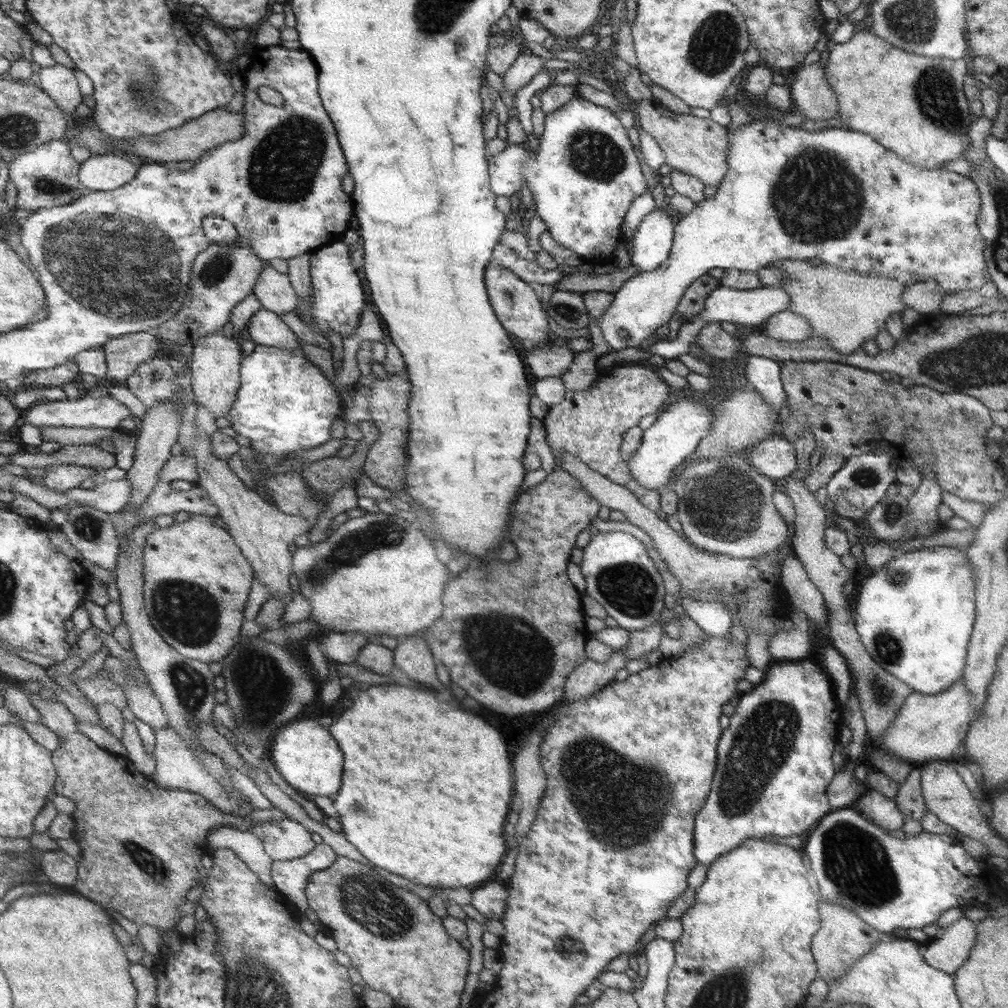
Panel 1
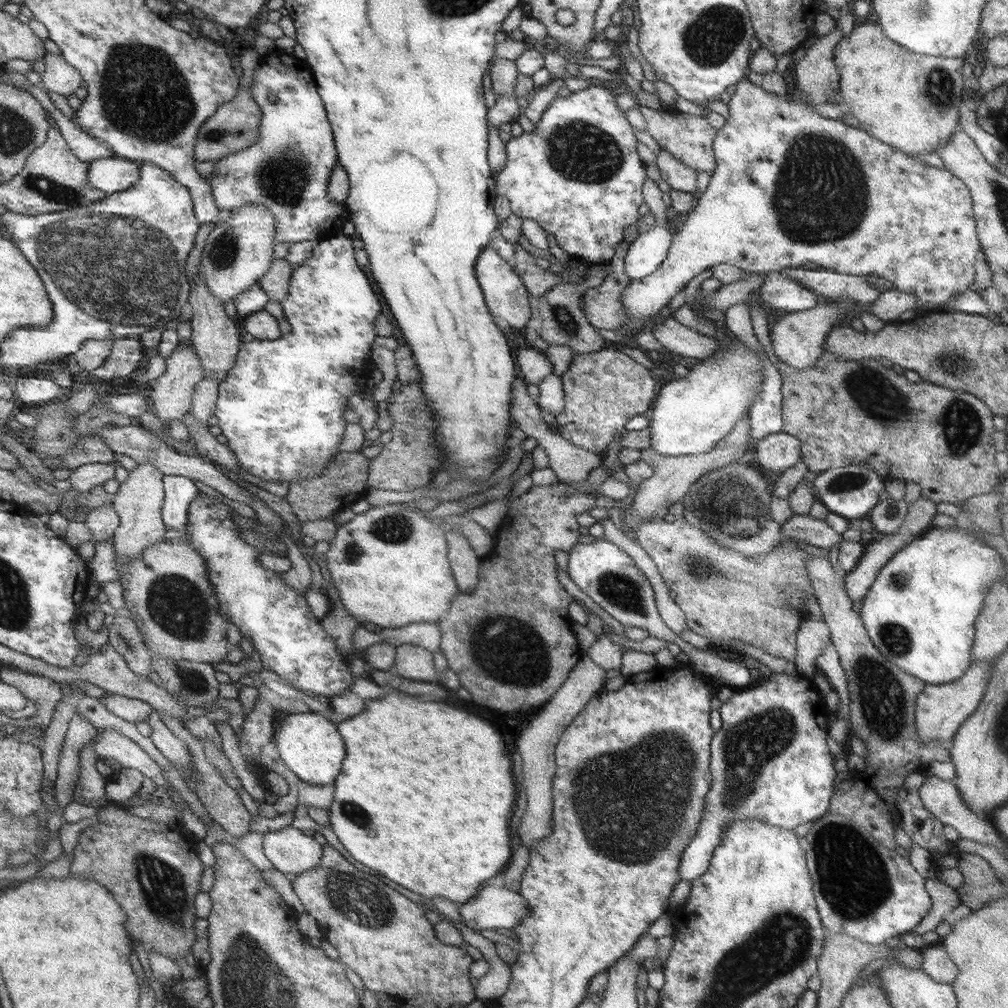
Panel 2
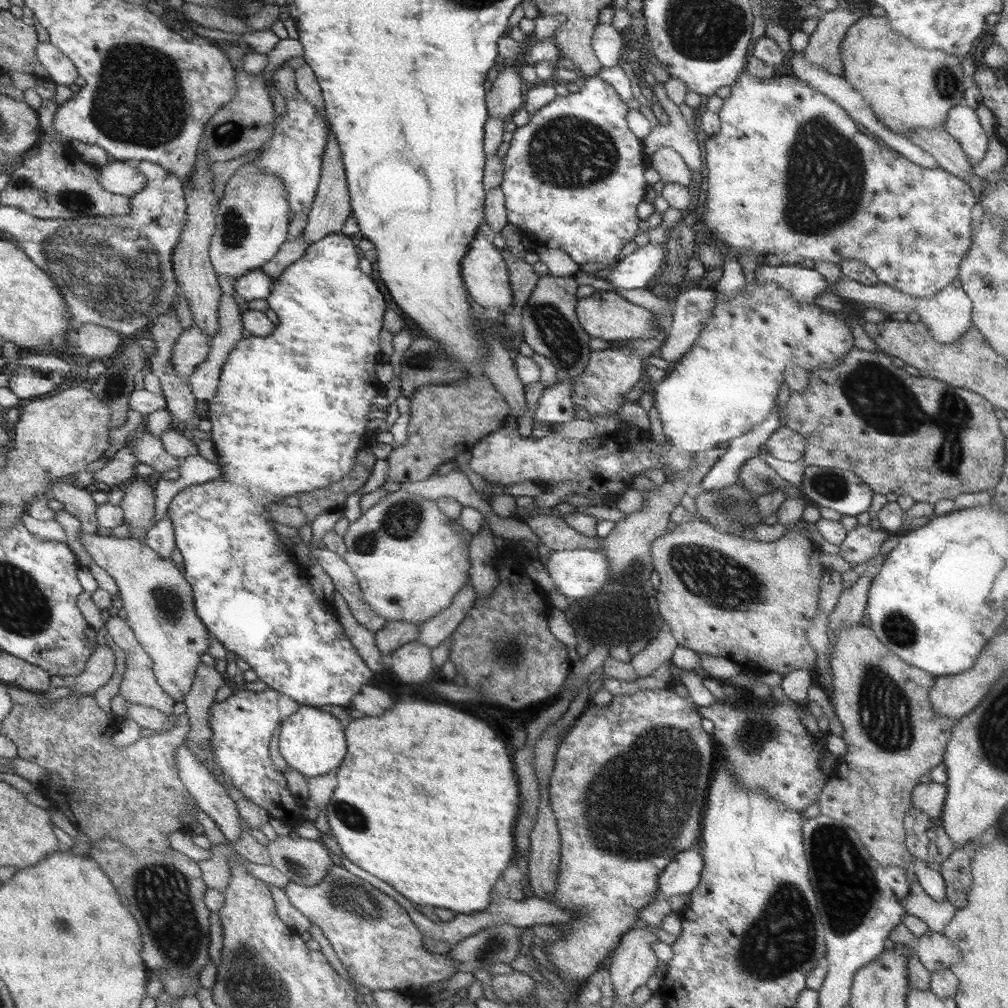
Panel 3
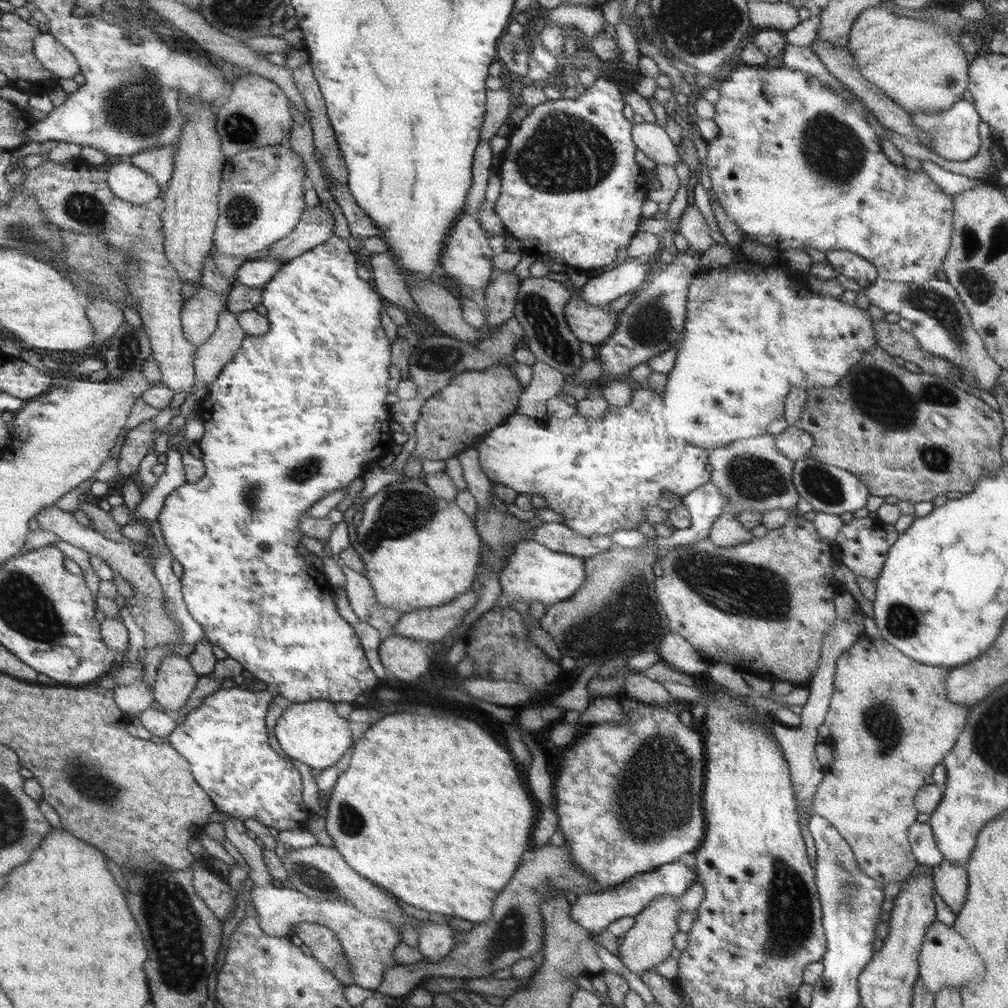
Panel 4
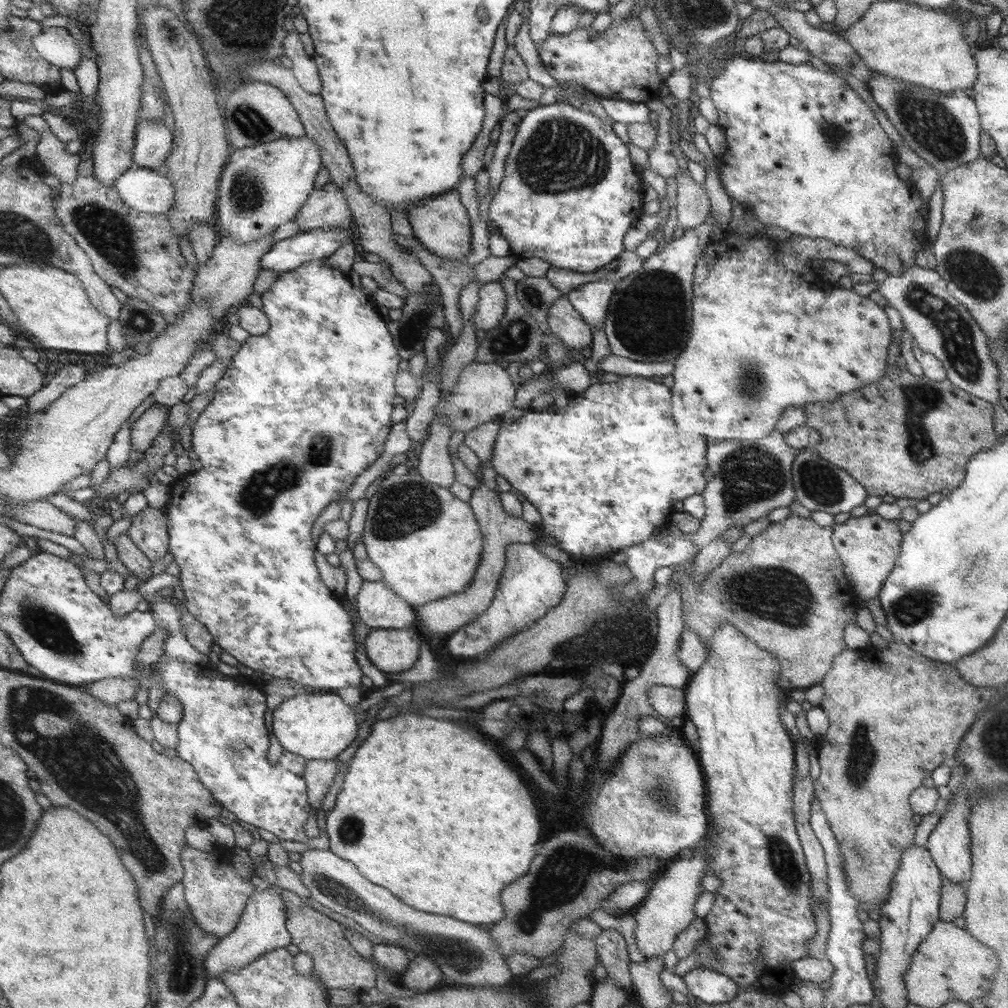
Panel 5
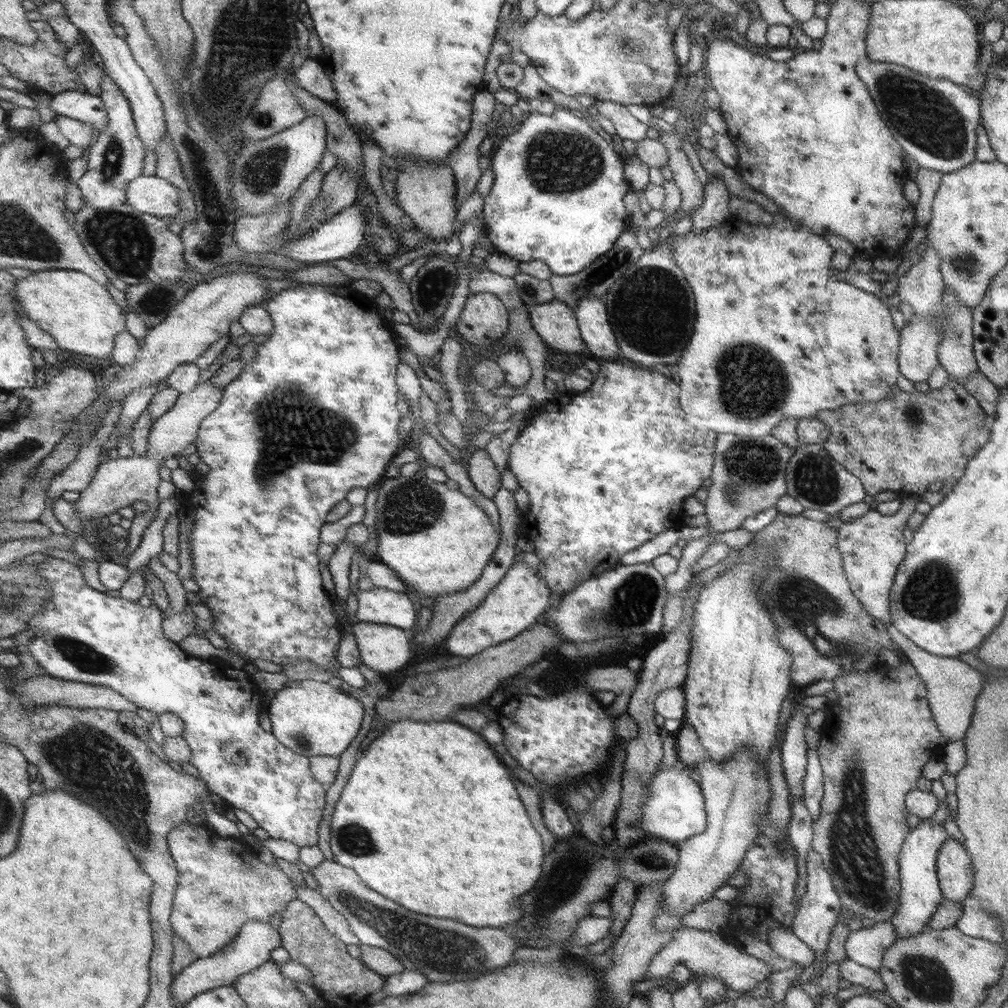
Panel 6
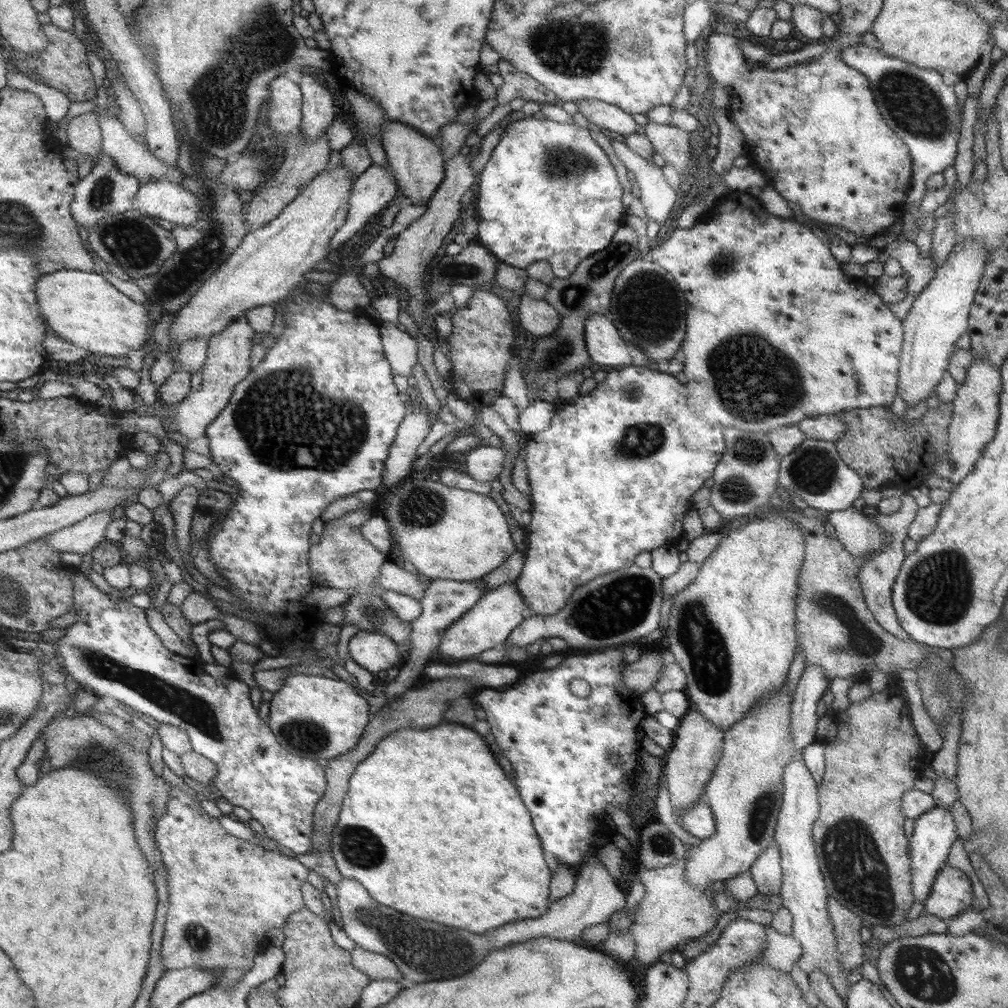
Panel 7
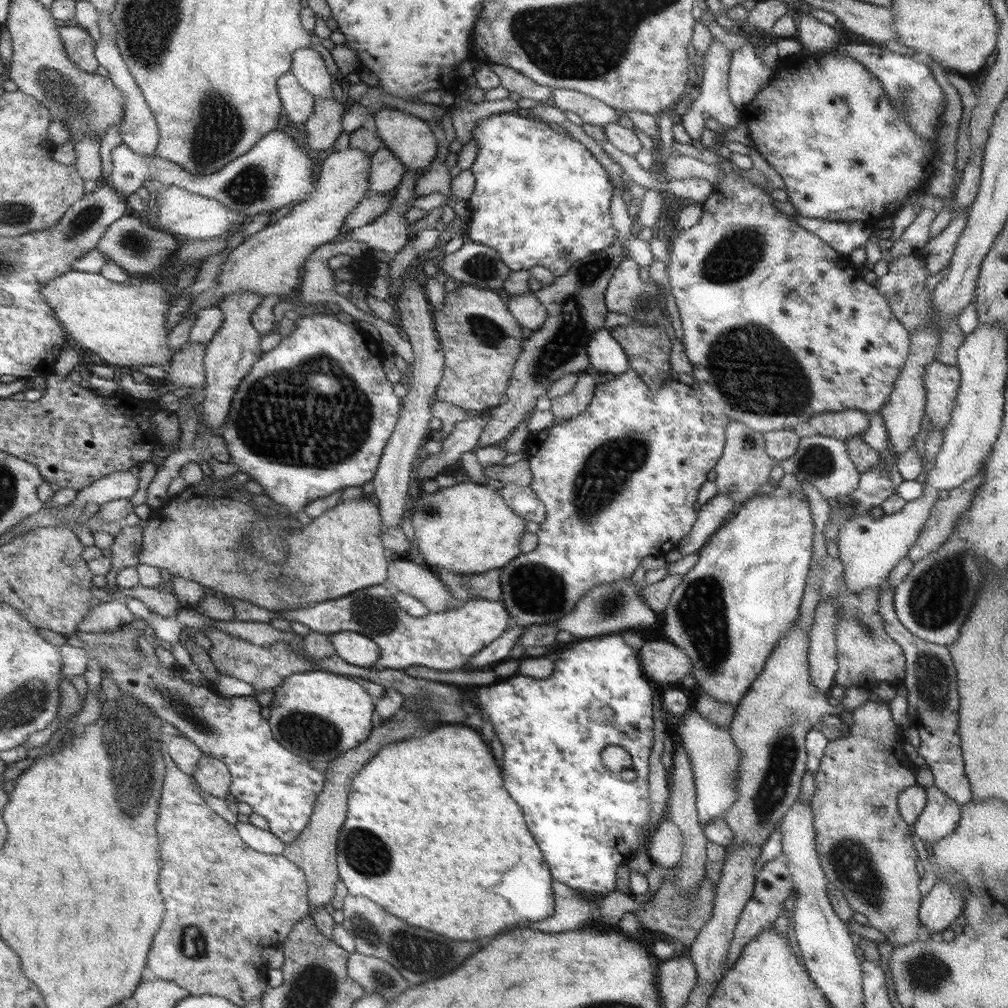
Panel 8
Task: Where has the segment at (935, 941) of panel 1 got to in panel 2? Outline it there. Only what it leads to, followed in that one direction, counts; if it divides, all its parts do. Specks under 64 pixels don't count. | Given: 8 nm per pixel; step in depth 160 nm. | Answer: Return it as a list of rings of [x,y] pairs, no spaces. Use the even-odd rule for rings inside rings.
[[[935,943],[931,946],[924,945],[922,947],[921,967],[922,970],[933,982],[939,984],[951,984],[958,975],[958,970],[949,958],[947,953]]]

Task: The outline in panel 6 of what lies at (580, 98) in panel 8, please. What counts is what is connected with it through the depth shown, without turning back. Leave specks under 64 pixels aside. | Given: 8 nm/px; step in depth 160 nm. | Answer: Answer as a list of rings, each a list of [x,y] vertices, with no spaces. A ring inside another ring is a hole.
[[[594,100],[594,105],[599,115],[603,115],[611,121],[621,140],[632,140],[634,143],[638,143],[645,138],[646,124],[639,122],[626,106],[600,100]]]

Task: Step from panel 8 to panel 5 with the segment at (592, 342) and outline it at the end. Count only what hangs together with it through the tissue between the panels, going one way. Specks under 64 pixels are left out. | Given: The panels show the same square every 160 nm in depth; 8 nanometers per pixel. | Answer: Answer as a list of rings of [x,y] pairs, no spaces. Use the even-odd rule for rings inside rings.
[[[607,281],[593,282],[571,290],[565,297],[581,320],[595,332],[605,325],[606,312],[614,288],[615,285]]]

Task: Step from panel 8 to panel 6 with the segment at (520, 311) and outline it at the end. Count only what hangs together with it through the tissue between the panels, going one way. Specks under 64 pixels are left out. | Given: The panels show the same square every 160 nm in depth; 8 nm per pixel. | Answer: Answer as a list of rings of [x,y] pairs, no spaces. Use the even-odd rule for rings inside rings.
[[[551,299],[525,309],[531,328],[547,347],[567,353],[585,351],[574,311],[569,310],[565,304]]]

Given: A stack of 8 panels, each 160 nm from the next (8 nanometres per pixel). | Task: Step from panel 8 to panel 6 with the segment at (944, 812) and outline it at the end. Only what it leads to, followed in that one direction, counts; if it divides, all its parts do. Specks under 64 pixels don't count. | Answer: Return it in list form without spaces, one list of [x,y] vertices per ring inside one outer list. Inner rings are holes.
[[[921,819],[919,825],[906,836],[898,857],[900,902],[898,910],[889,920],[894,926],[897,939],[909,938],[921,932],[943,900],[941,888],[938,886],[937,860],[946,838],[948,835],[944,828],[939,824],[931,824],[929,819]]]

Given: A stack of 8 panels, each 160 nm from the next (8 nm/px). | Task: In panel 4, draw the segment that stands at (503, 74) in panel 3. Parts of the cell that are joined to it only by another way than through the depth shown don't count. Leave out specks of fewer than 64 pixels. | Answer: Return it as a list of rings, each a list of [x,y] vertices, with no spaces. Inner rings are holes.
[[[501,88],[495,91],[487,89],[486,117],[482,122],[479,141],[493,138],[497,128],[509,120],[508,117],[512,111],[509,108],[510,98],[510,94]]]

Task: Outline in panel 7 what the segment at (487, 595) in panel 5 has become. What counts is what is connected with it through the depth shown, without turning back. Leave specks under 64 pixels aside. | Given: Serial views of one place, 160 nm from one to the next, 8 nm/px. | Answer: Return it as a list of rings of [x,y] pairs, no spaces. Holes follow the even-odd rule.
[[[479,445],[465,457],[465,472],[477,482],[493,482],[502,469],[504,452],[501,448]]]

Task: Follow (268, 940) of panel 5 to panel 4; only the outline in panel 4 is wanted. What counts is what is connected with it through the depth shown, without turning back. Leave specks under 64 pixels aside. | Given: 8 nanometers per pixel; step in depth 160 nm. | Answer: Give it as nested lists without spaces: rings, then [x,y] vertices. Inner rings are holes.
[[[229,816],[220,824],[225,830],[224,837],[239,851],[241,858],[249,867],[248,878],[253,887],[246,894],[250,896],[250,903],[255,909],[258,925],[263,934],[277,938],[289,937],[289,928],[302,922],[317,923],[329,927],[338,936],[344,950],[343,954],[346,954],[347,962],[350,963],[354,984],[372,991],[379,984],[382,972],[387,967],[401,965],[396,964],[395,959],[391,957],[391,954],[394,953],[394,946],[401,943],[401,933],[394,926],[380,918],[373,918],[359,912],[346,900],[309,898],[297,890],[278,885],[268,873],[262,857],[262,848],[255,843],[254,839],[245,835],[246,829],[241,820]]]

